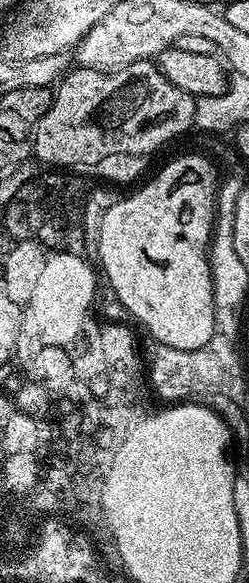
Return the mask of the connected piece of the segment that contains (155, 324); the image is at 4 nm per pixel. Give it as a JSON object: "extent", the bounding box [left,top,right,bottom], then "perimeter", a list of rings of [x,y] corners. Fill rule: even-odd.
{"extent":[97,156,220,351],"perimeter":[[[179,156],[171,160],[144,188],[132,196],[116,199],[101,222],[97,237],[99,260],[115,291],[115,300],[124,304],[133,321],[140,320],[160,345],[183,351],[203,348],[214,335],[214,286],[208,252],[215,228],[216,200],[220,169],[207,156]]]}

